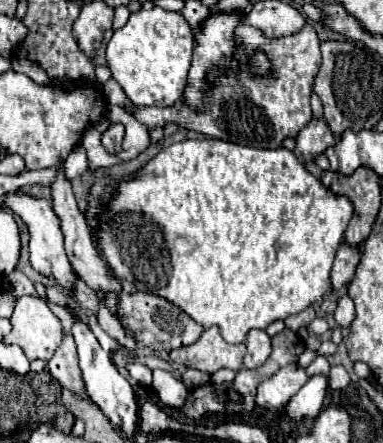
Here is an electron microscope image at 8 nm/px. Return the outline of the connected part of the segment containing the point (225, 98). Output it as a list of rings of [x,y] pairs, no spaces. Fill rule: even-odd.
[[[239,24],[233,30],[233,38],[237,50],[233,60],[239,62],[237,70],[215,66],[207,76],[207,88],[201,102],[201,108],[193,110],[183,98],[175,102],[171,108],[155,108],[155,106],[135,106],[127,100],[125,92],[115,84],[113,78],[101,84],[103,96],[107,104],[123,106],[125,110],[133,110],[133,116],[147,126],[165,126],[165,122],[175,122],[185,130],[193,130],[205,134],[209,138],[219,138],[225,142],[235,142],[253,148],[279,148],[281,142],[291,136],[295,138],[299,130],[311,120],[311,84],[321,64],[319,38],[311,24],[305,24],[299,32],[279,38],[269,38],[259,32],[259,28],[249,24]],[[255,52],[263,52],[271,60],[271,68],[267,74],[255,74],[249,58]]]

